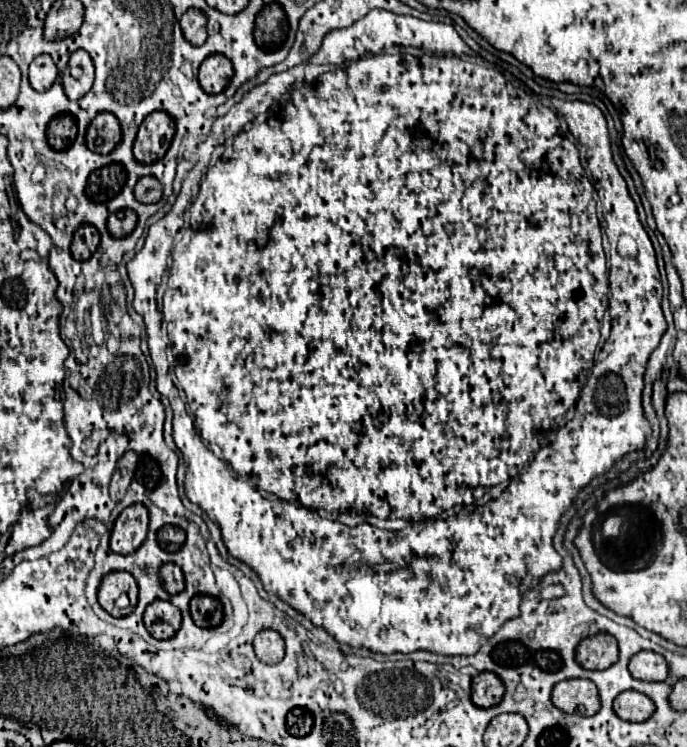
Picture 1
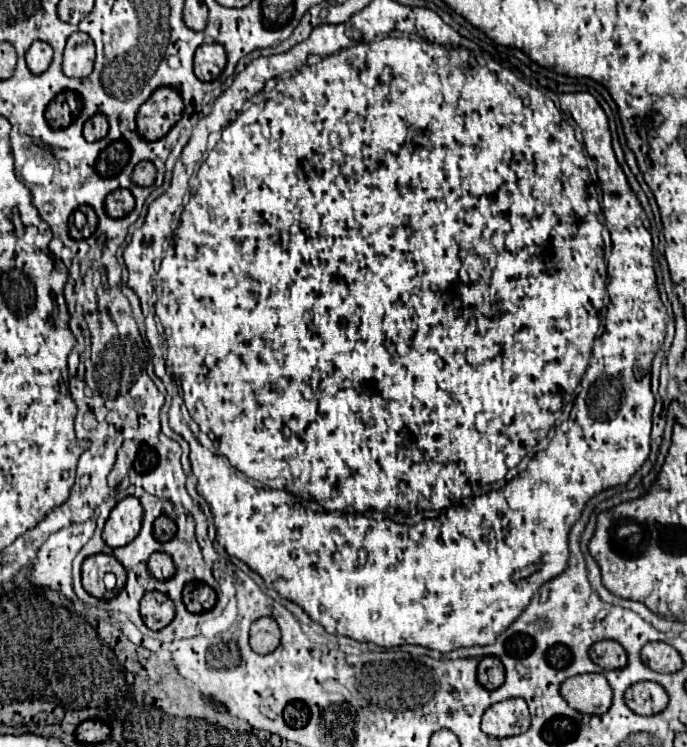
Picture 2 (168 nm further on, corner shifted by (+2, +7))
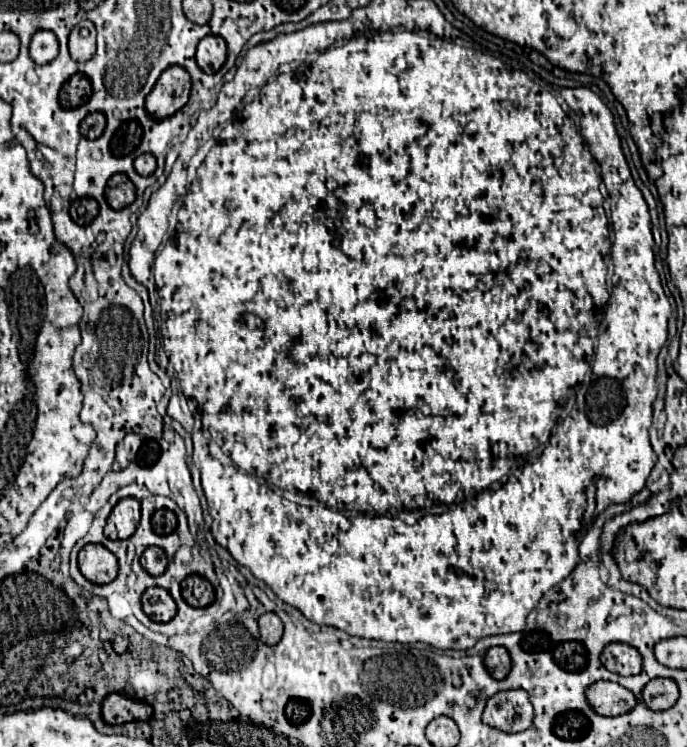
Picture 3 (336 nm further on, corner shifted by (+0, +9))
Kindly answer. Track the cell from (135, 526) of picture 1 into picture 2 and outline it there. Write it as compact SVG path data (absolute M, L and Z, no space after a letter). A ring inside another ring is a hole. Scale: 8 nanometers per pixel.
M128 496L124 500L120 500L116 504L116 508L110 512L110 518L106 520L102 538L108 546L118 548L124 544L130 544L138 532L140 532L140 524L142 524L142 504L138 498Z

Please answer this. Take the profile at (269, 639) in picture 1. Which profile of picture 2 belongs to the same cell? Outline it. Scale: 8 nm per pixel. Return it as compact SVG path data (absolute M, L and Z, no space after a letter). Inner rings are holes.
M258 618L250 628L250 646L256 654L272 654L280 644L280 628L274 618Z

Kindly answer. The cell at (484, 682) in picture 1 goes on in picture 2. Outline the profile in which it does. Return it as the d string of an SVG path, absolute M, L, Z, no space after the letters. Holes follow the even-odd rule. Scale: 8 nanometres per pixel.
M484 658L478 664L478 682L486 690L496 690L498 686L504 684L504 664L498 658Z

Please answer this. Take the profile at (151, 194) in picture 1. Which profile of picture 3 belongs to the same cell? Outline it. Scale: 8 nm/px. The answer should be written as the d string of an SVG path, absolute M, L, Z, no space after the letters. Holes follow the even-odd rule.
M142 154L142 156L138 156L138 158L134 160L134 168L136 168L138 174L150 176L150 174L154 174L154 170L156 170L156 158L154 158L152 154Z

